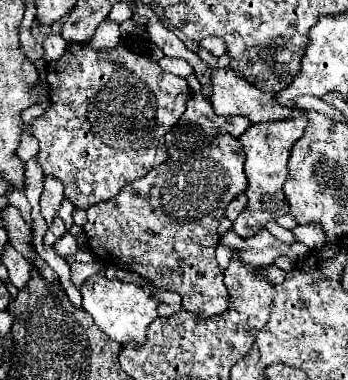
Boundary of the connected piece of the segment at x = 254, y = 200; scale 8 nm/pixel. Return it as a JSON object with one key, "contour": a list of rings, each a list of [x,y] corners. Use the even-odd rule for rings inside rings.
{"contour":[[[298,114],[298,116],[288,116],[284,120],[278,122],[260,122],[260,124],[252,124],[238,140],[244,146],[246,152],[246,162],[244,162],[244,172],[248,178],[248,206],[244,208],[244,212],[238,216],[238,220],[232,224],[232,230],[242,236],[248,238],[252,234],[256,234],[258,230],[264,228],[266,222],[276,220],[284,214],[288,214],[288,202],[284,198],[284,182],[288,176],[288,158],[290,158],[290,150],[294,146],[294,142],[298,138],[302,138],[304,128],[306,128],[306,116]]]}

